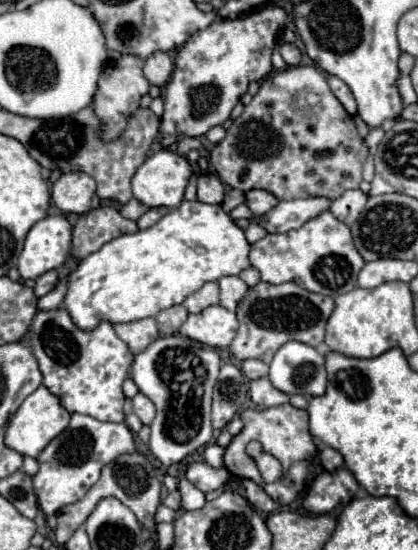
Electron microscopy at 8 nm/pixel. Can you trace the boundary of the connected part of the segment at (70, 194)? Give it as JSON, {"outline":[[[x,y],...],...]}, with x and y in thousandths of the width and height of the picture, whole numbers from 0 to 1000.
{"outline":[[[201,313],[148,316],[124,338],[129,371],[167,389],[206,389],[215,382],[215,364],[230,349],[230,331]]]}

